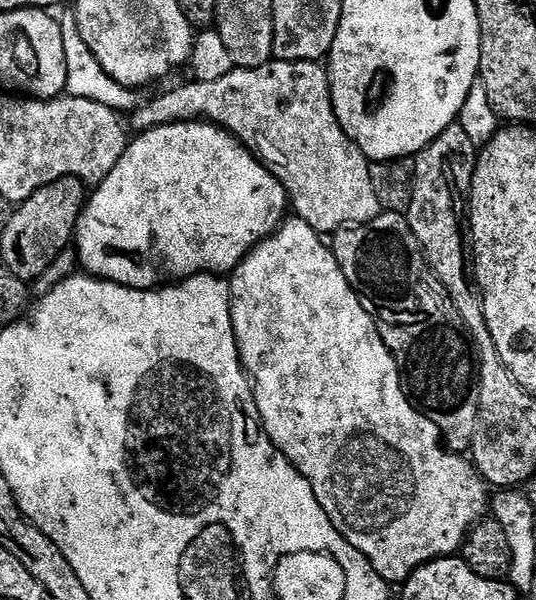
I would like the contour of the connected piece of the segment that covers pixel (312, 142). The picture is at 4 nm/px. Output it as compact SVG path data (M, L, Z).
M272 59L269 63L252 69L235 67L231 73L213 82L196 79L189 81L188 85L179 85L168 93L159 94L152 101L144 100L140 103L130 114L130 128L140 134L178 121L204 120L213 125L222 125L250 153L258 157L259 162L279 180L281 187L285 187L294 216L309 223L309 227L321 235L331 235L353 225L364 225L379 217L381 208L370 179L372 162L368 161L357 143L353 143L353 139L349 139L341 127L333 111L327 70L320 62Z

